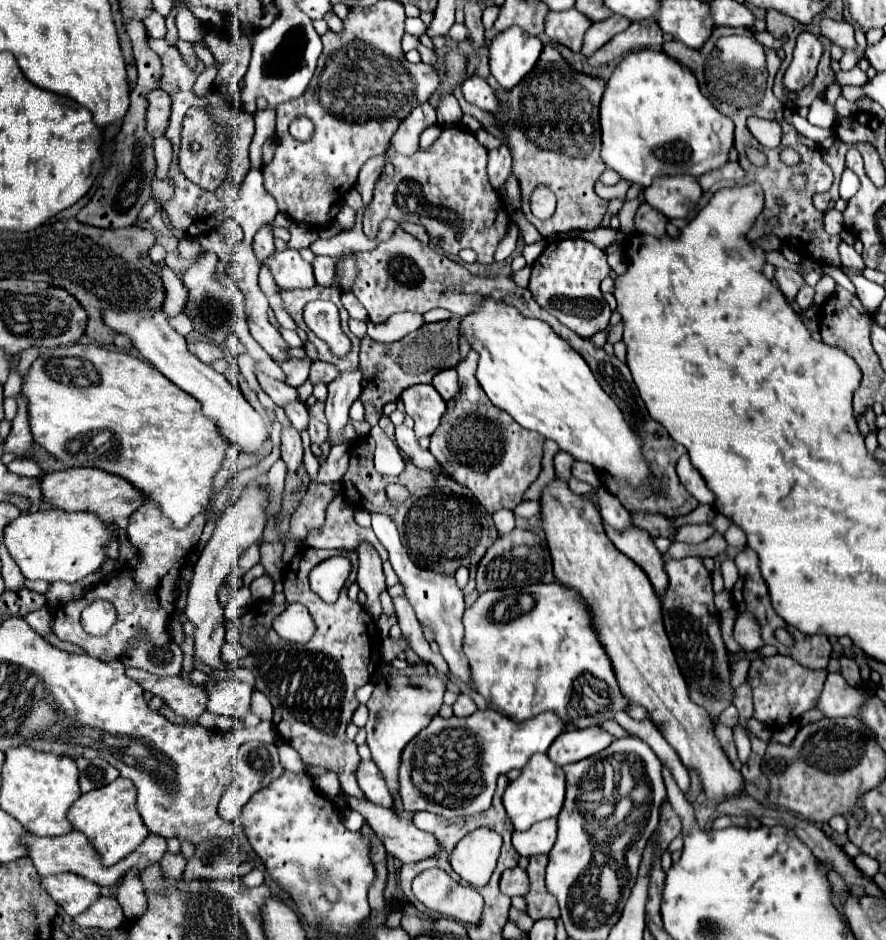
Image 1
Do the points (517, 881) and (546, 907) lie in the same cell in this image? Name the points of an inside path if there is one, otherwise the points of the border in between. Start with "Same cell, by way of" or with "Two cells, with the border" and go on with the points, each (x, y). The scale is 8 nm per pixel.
Two cells, with the border (525, 897), (525, 895), (529, 892), (530, 887), (530, 881), (526, 869)

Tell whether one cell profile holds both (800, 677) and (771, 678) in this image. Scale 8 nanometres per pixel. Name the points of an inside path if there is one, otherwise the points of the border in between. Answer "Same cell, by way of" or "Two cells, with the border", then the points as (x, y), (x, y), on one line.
Same cell, by way of (785, 678)

